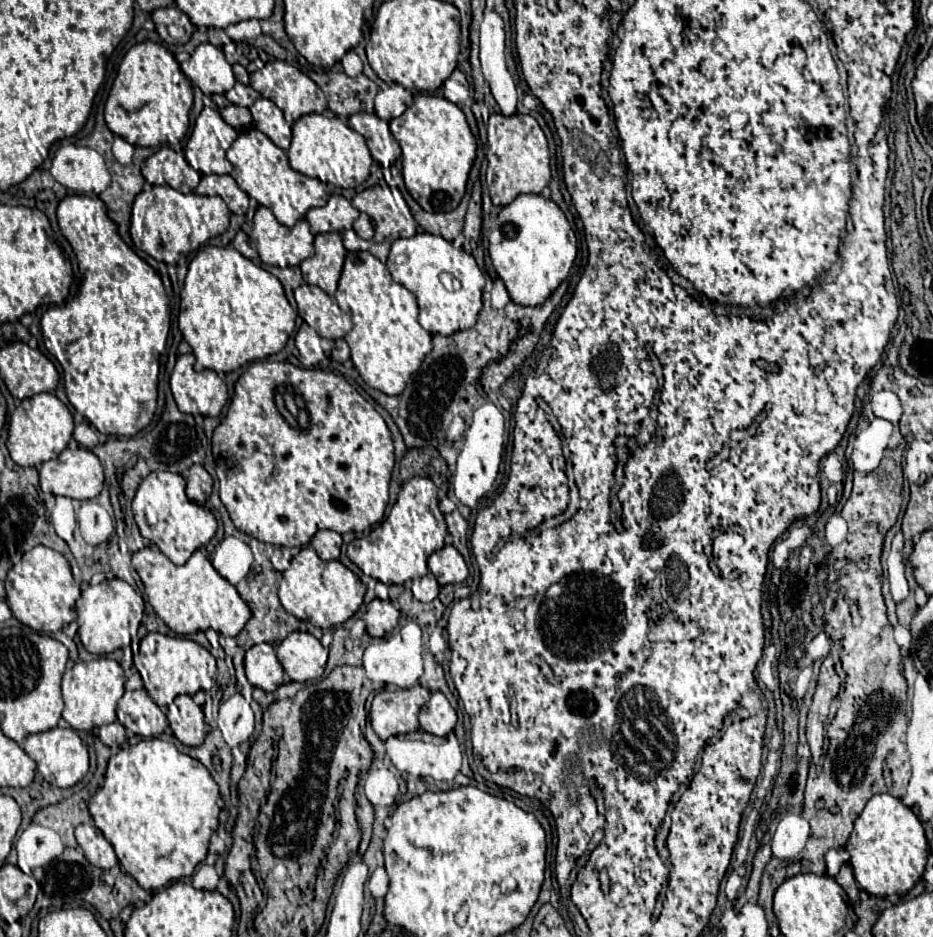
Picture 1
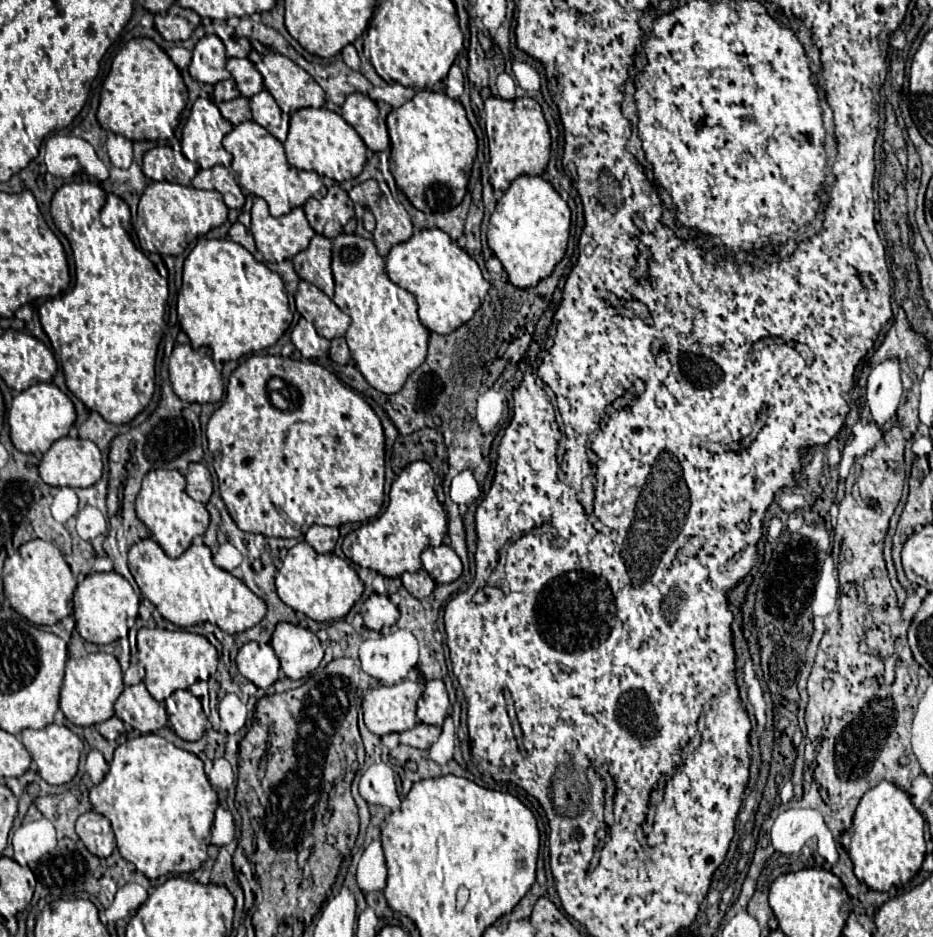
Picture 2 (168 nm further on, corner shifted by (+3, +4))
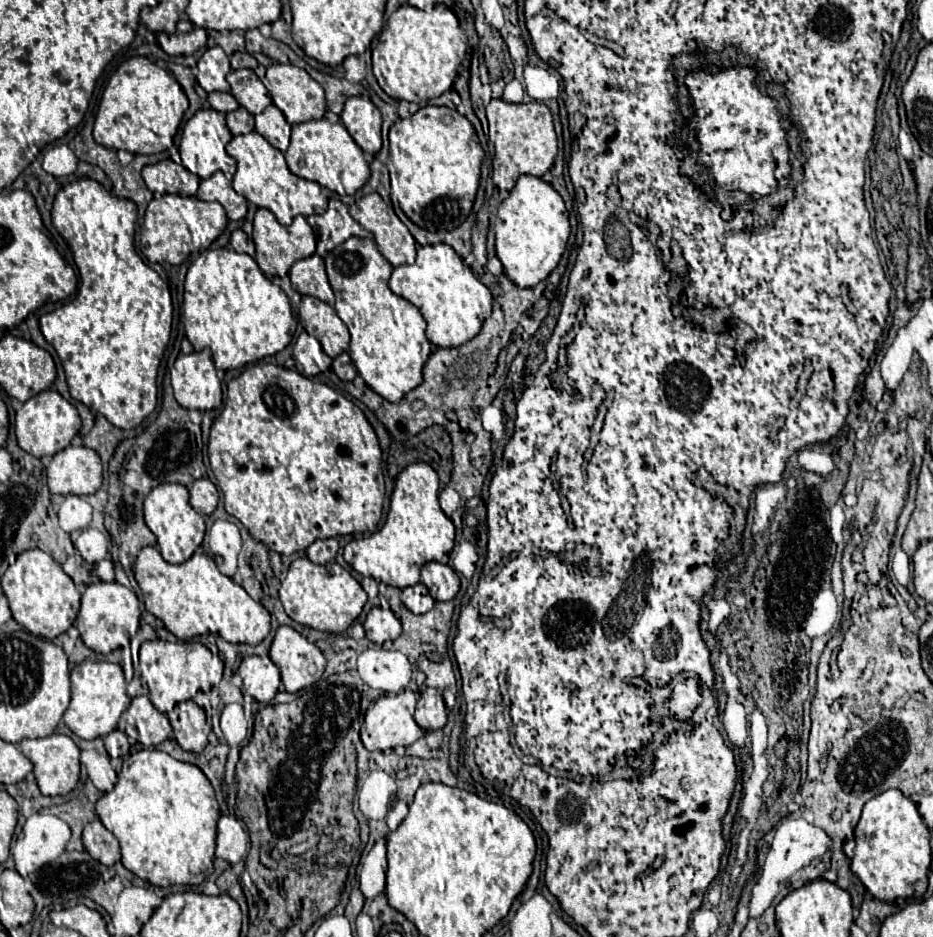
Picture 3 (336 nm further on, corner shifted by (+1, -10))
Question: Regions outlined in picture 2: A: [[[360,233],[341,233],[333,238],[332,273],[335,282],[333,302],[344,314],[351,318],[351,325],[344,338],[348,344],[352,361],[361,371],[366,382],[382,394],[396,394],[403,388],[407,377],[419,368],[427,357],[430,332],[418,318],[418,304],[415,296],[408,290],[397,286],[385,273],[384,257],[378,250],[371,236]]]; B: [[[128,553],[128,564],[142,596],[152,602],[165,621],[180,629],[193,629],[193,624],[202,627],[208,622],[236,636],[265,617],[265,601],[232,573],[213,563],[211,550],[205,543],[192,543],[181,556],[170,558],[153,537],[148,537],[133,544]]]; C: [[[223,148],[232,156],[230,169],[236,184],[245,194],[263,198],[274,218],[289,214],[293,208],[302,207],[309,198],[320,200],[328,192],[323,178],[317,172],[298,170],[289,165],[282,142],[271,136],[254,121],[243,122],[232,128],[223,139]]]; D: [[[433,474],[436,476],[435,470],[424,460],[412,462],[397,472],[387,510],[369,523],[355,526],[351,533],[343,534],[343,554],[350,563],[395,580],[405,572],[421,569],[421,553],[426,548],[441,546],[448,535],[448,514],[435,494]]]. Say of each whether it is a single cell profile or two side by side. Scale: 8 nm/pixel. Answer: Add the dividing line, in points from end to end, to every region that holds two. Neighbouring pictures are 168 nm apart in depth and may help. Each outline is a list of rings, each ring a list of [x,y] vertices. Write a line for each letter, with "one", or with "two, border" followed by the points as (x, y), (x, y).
A: one
B: one
C: one
D: one

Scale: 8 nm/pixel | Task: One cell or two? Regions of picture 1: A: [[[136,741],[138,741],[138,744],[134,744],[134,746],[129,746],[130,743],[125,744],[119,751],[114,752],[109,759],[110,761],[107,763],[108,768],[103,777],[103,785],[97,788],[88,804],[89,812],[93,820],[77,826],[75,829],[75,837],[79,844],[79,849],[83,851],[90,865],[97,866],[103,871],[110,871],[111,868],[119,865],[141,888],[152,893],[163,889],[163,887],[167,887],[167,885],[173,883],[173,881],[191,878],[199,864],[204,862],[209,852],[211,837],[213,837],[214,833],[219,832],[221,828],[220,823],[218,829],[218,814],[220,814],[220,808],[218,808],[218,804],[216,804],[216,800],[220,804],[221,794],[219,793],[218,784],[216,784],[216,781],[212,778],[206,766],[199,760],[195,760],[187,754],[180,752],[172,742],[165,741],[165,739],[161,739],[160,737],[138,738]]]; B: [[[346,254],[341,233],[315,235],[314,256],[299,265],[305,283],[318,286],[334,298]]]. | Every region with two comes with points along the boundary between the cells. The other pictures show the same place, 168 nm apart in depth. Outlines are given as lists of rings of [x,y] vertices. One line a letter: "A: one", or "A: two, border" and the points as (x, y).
A: two, border (92, 820), (112, 846), (119, 864)
B: one

